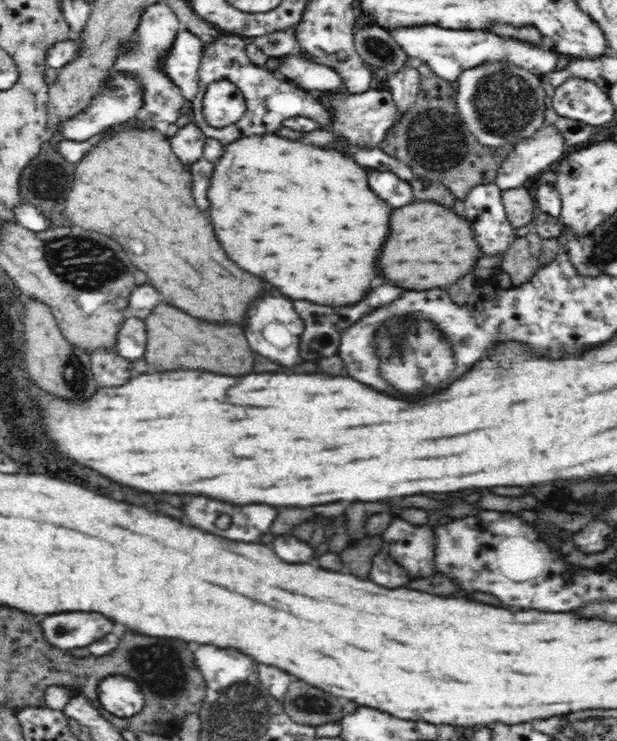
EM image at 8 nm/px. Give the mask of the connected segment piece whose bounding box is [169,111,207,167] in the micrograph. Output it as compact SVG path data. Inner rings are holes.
M189 112L190 122L169 138L170 149L178 157L180 163L187 167L203 158L203 146L207 137L196 125L193 116L193 112Z

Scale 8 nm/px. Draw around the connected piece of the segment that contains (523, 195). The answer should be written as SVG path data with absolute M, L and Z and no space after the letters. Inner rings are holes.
M525 187L509 188L501 192L501 200L509 223L522 228L534 218L535 200Z

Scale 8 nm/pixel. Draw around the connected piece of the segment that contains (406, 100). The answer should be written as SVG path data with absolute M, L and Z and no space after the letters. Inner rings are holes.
M406 55L404 65L400 70L389 74L388 86L390 92L394 96L394 103L398 104L398 120L402 113L405 113L409 106L413 104L420 90L421 74L423 68L417 60L411 59L410 55Z

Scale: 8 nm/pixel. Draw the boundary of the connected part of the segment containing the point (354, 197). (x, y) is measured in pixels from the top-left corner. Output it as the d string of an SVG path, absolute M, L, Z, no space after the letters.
M274 134L240 138L238 142L228 144L222 160L216 164L212 186L208 190L210 202L212 202L212 222L216 226L216 234L222 242L224 250L228 252L228 256L240 268L268 280L272 286L276 286L286 296L292 296L294 300L308 300L314 304L334 306L334 308L358 304L374 290L374 286L378 286L378 284L372 284L374 256L378 256L378 248L382 248L382 240L386 240L386 224L390 224L390 212L394 210L394 208L386 208L386 204L382 204L382 200L378 200L378 196L374 196L374 192L370 192L370 186L366 184L366 172L368 172L366 168L358 166L354 160L350 160L348 156L344 156L338 150L322 150L322 148L314 148L310 144L292 142L285 137L278 138Z

